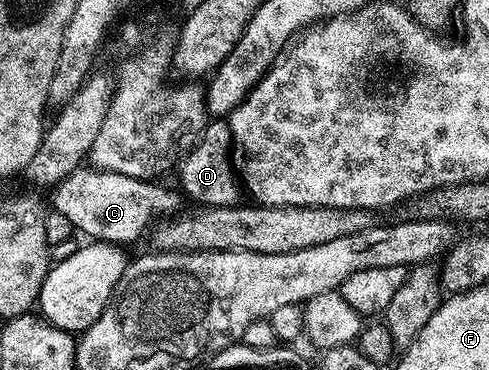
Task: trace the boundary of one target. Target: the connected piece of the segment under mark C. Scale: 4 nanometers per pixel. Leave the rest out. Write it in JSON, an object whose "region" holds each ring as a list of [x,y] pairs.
{"region":[[[82,166],[76,168],[63,182],[52,189],[53,204],[52,207],[59,214],[63,214],[72,222],[74,229],[78,233],[82,232],[85,238],[93,242],[104,242],[106,244],[115,244],[126,246],[132,240],[137,240],[145,232],[145,227],[152,220],[157,220],[160,216],[172,217],[177,207],[180,206],[183,196],[180,191],[172,192],[169,188],[164,188],[161,182],[151,180],[140,180],[131,178],[127,174],[115,174],[114,172],[102,172],[100,168],[92,166]]]}

